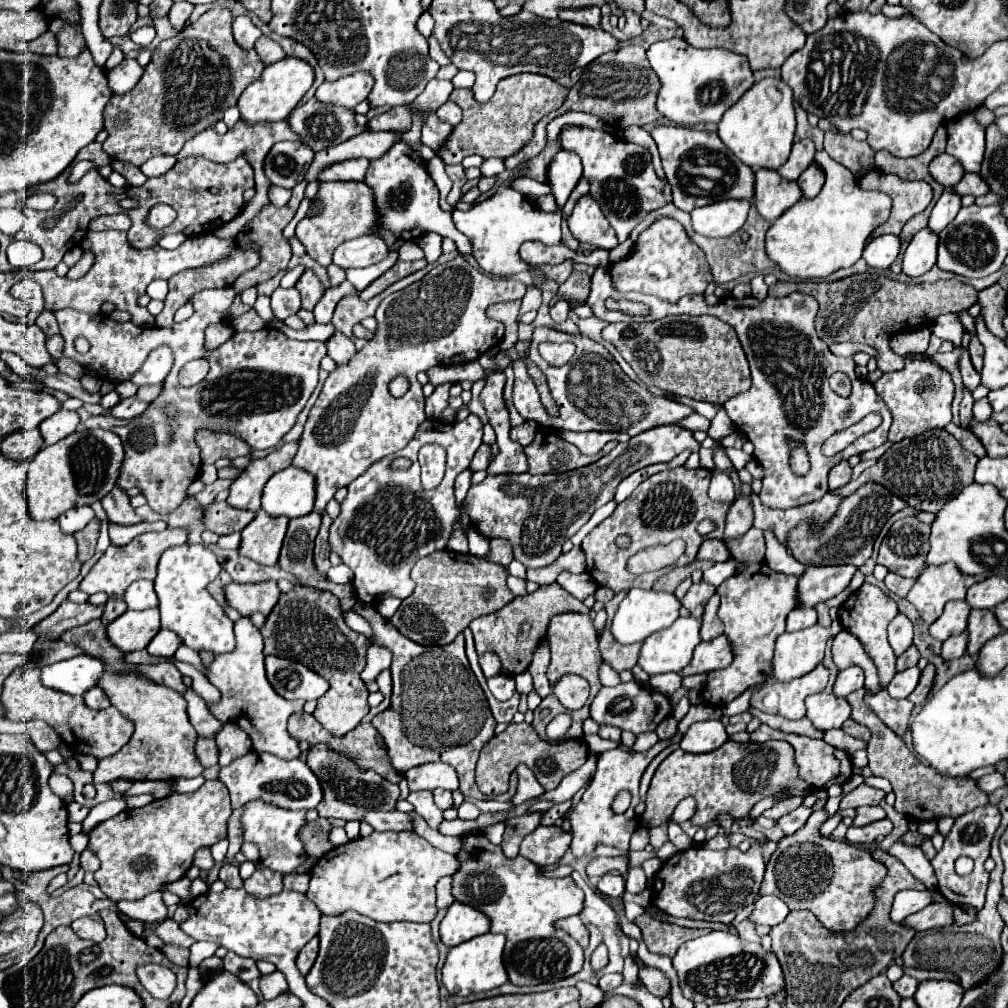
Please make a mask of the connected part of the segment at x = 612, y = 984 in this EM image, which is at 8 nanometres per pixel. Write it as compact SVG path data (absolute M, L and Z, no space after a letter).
M605 974L599 980L599 988L603 992L613 992L617 986L621 986L621 982L623 982L623 974Z

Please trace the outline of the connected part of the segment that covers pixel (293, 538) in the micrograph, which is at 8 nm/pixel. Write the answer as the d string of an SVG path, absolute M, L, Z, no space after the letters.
M309 512L307 516L289 520L289 528L283 540L279 566L299 576L303 584L317 586L319 574L313 568L313 540L321 528L321 514Z

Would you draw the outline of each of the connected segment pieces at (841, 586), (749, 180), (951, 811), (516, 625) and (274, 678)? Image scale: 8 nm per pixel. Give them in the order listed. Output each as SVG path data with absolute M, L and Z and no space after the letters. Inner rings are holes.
M805 566L799 578L799 608L813 608L843 592L857 572L855 566Z
M659 126L651 132L653 140L659 146L663 170L667 182L673 188L673 204L691 212L699 206L707 206L719 200L751 200L753 198L753 170L743 164L733 152L719 140L715 132L699 132L693 128L675 128L675 126ZM713 170L719 170L717 174Z
M863 690L851 692L847 696L847 702L851 704L851 718L859 724L855 724L853 720L847 720L841 728L845 734L859 738L859 740L869 740L867 744L867 756L869 756L869 770L875 776L883 776L891 782L893 792L897 796L895 800L895 810L901 812L903 816L907 816L913 822L929 822L929 820L941 820L941 818L959 818L979 806L987 806L989 798L987 792L983 792L977 786L977 780L973 778L943 778L939 776L933 768L925 766L923 762L919 762L913 752L907 748L907 744L895 734L891 732L885 724L881 724L881 720L873 714L873 710L863 702ZM863 726L869 728L863 728Z
M557 582L549 586L539 586L535 592L525 596L515 596L507 606L503 606L499 612L475 618L469 628L475 638L477 654L483 656L485 652L495 652L501 658L501 672L503 674L521 674L529 668L531 656L535 654L535 648L539 646L539 640L545 636L545 630L555 614L563 612L579 612L589 614L587 606L573 598L565 588L561 588Z
M267 656L265 670L273 690L287 700L319 700L329 689L323 677L287 658Z

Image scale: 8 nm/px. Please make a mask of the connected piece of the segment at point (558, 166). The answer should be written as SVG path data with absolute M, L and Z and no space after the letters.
M559 150L549 166L547 172L547 184L551 186L551 194L555 196L555 202L559 208L565 206L569 194L577 186L581 178L581 160L575 152Z

